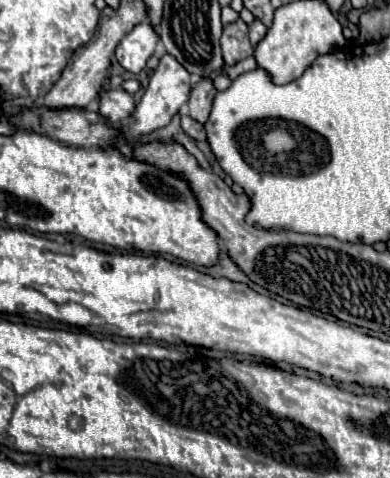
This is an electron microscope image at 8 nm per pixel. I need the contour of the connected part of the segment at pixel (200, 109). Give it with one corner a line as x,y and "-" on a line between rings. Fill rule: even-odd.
199,79
199,83
191,89
191,97
189,97
189,115
199,121
199,123
207,123
211,107
213,107
213,99
215,99
215,87
209,79

